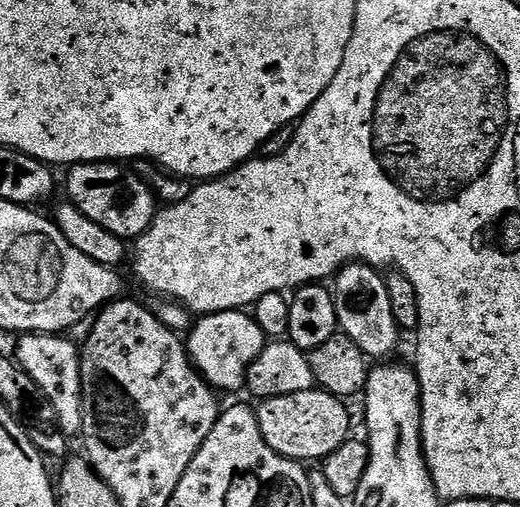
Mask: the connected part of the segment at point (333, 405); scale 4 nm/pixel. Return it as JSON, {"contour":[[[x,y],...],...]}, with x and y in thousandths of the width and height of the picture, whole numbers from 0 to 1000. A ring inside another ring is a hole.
{"contour":[[[602,765],[588,773],[565,773],[558,781],[506,787],[492,809],[492,826],[500,832],[512,876],[519,876],[531,895],[571,907],[621,907],[635,899],[635,892],[642,892],[642,884],[669,870],[679,854],[677,824],[662,801],[667,801],[663,787]]]}

